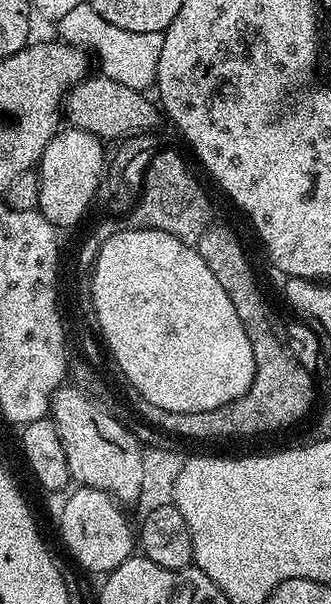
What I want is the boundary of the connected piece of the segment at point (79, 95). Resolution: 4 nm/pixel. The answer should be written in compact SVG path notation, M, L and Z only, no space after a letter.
M89 75L79 81L65 97L62 113L71 128L90 131L101 139L109 139L108 137L128 138L138 131L146 131L146 127L153 123L152 106L148 105L147 96L141 90L125 87L123 83L114 83L114 79L103 75Z

